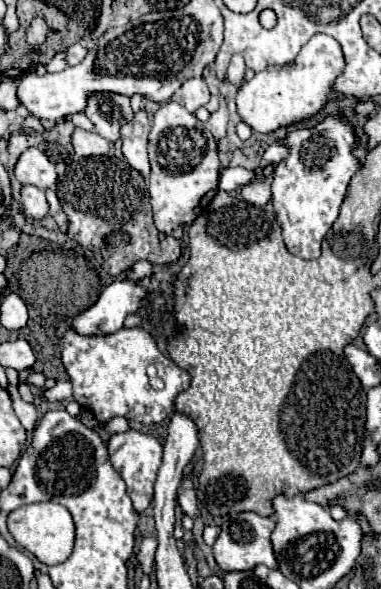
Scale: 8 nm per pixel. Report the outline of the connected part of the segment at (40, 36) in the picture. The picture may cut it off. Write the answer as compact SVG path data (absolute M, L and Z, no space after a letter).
M33 18L31 24L27 26L27 36L25 36L25 40L27 40L29 44L43 44L43 42L45 42L45 36L47 36L47 24L45 24L45 20Z

